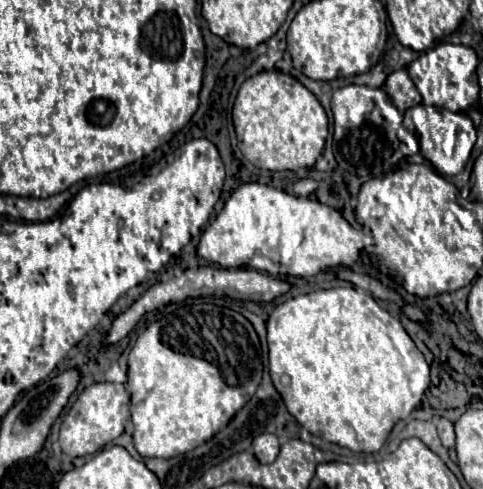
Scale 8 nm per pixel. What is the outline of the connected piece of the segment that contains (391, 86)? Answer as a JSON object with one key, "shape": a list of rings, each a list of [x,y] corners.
{"shape":[[[397,70],[397,72],[389,74],[383,90],[391,96],[393,104],[399,108],[399,112],[413,108],[415,104],[421,104],[421,94],[417,92],[415,84],[411,82],[411,78],[405,70]]]}

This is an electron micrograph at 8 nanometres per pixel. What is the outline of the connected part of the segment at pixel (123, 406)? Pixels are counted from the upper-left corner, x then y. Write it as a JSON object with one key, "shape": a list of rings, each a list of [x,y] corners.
{"shape":[[[128,368],[112,369],[108,382],[91,384],[79,394],[79,398],[75,400],[71,410],[65,414],[61,430],[59,430],[59,444],[65,454],[69,454],[73,458],[93,454],[99,448],[103,448],[107,442],[111,442],[123,434],[125,424],[129,422],[129,392],[124,384],[127,381],[127,371]]]}

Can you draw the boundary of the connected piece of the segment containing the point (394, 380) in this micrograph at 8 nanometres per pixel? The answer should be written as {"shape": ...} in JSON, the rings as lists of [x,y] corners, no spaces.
{"shape":[[[331,288],[309,292],[279,304],[267,320],[269,372],[287,410],[311,434],[353,452],[374,454],[391,428],[419,406],[429,388],[429,364],[397,318],[383,310],[369,292]]]}

